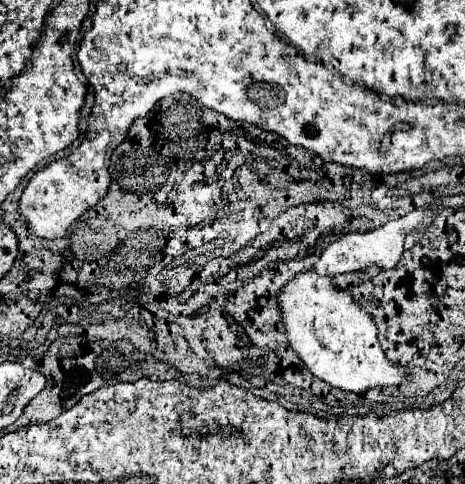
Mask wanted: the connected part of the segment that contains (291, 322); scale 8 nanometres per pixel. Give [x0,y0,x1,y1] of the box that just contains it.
[279,271,411,393]

